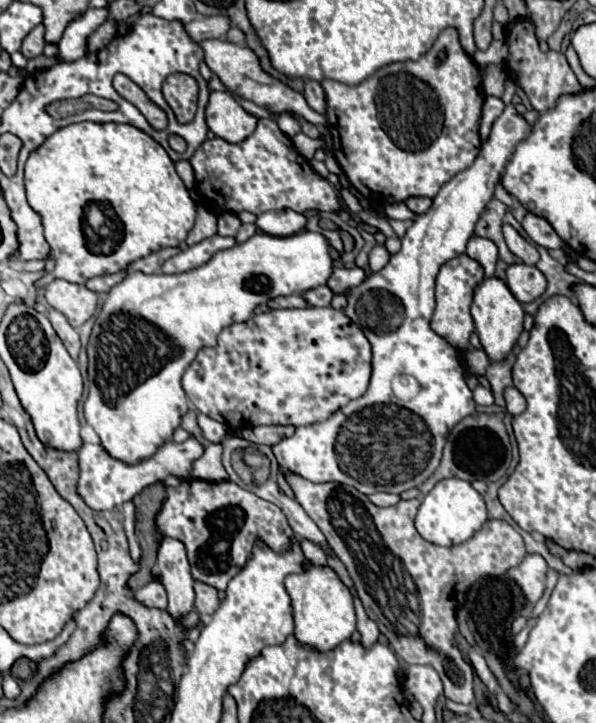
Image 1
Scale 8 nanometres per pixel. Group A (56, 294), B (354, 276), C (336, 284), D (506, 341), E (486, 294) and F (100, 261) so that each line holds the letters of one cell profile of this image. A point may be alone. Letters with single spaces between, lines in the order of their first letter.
A
B C
D E
F

